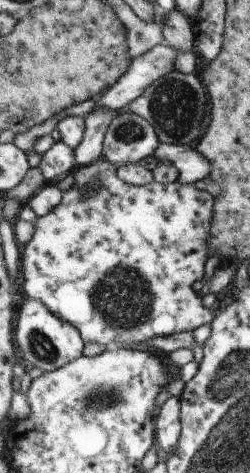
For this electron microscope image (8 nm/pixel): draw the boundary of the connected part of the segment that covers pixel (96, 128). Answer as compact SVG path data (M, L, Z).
M92 110L84 116L85 130L82 141L73 149L74 168L92 164L101 157L102 140L110 120L118 112L112 110Z

